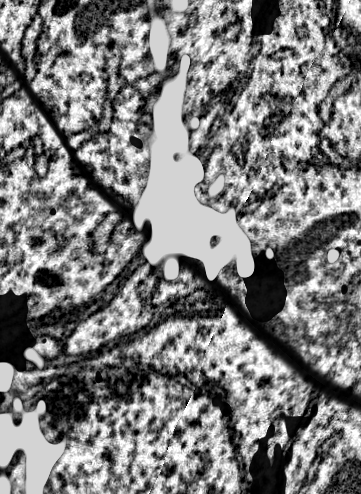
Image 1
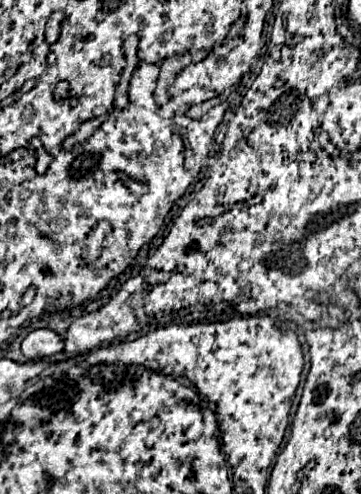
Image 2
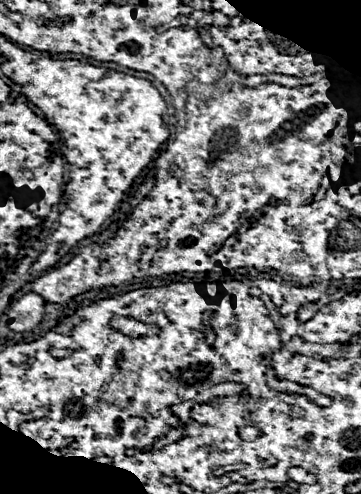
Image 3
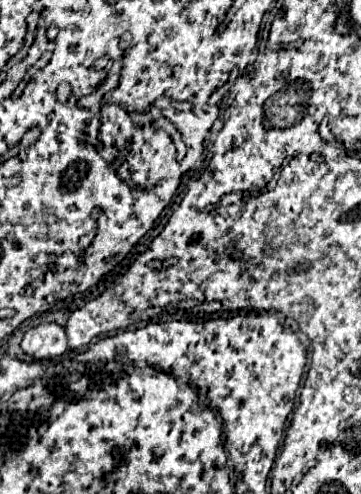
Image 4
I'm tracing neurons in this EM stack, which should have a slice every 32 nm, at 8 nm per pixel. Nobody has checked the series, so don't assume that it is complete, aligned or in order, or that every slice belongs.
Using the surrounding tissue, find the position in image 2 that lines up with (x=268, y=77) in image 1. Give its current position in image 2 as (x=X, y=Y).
(x=277, y=67)

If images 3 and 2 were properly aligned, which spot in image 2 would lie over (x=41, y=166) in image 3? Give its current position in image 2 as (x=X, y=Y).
(x=178, y=405)

